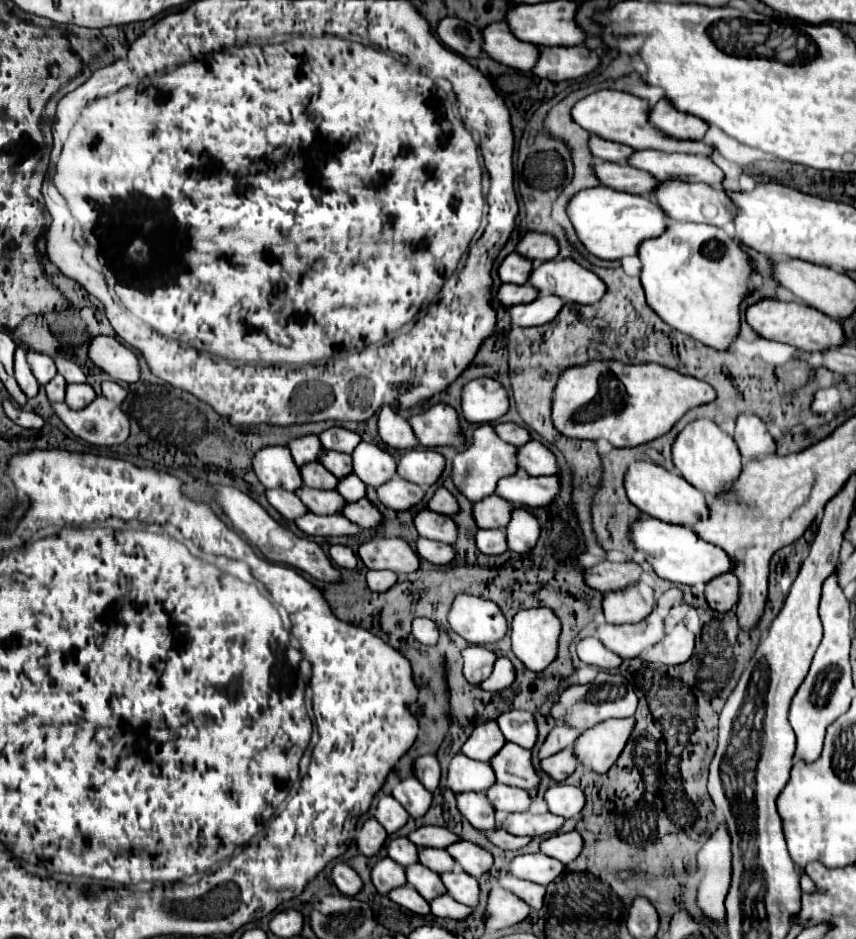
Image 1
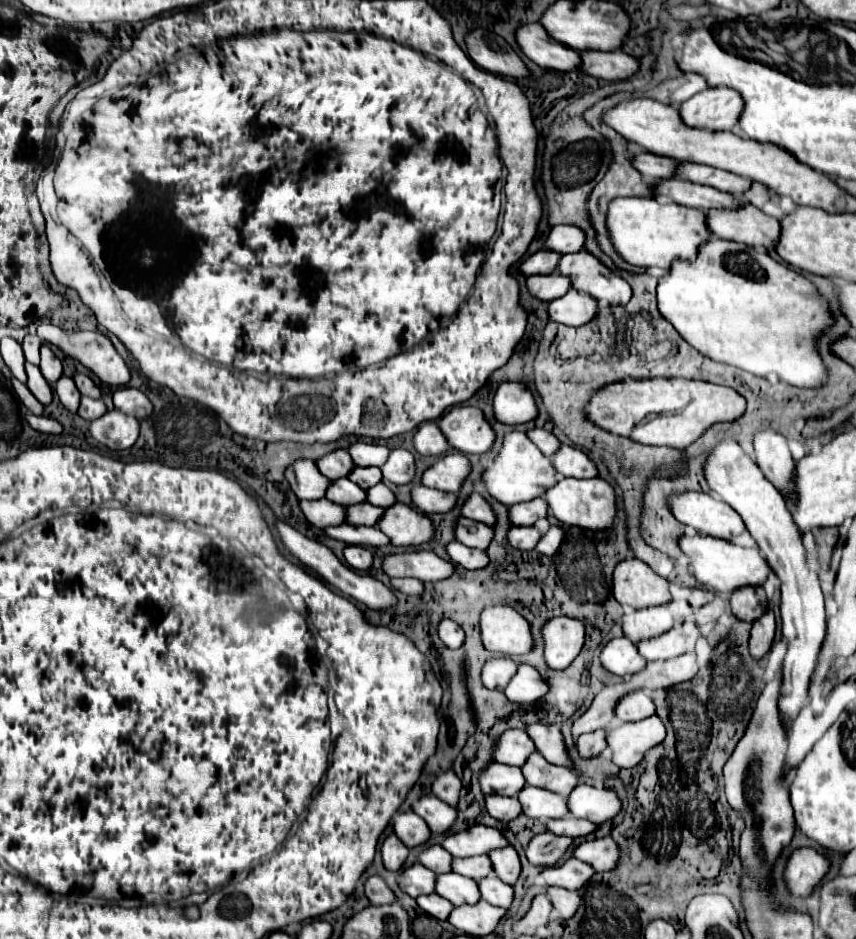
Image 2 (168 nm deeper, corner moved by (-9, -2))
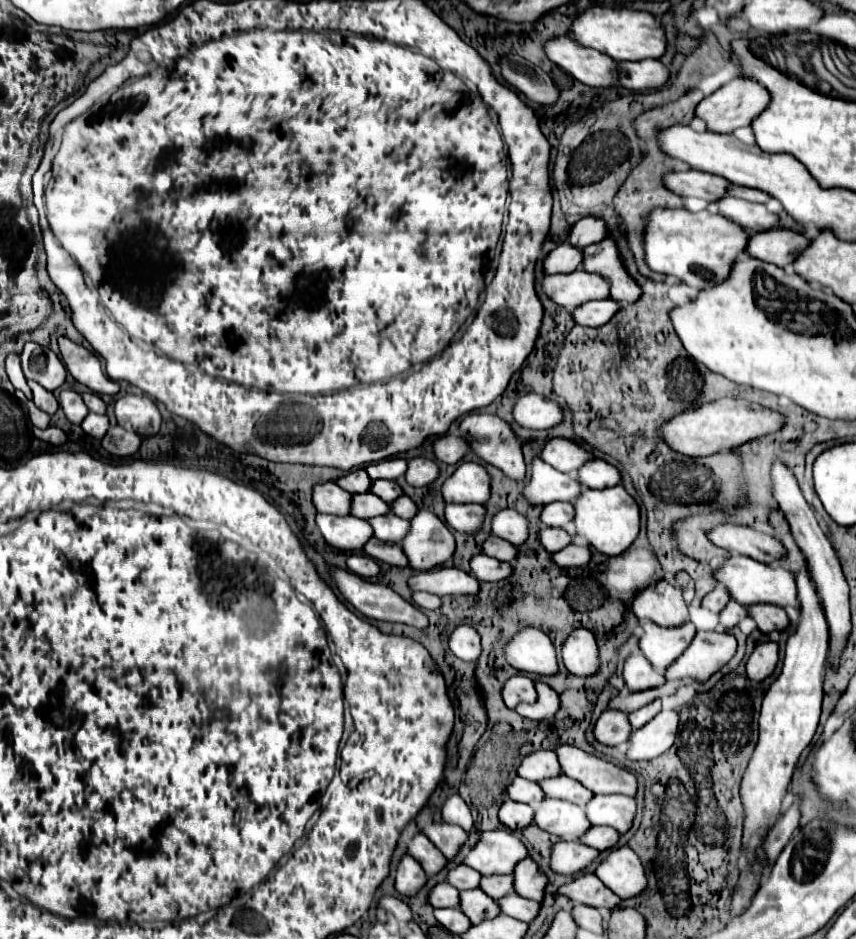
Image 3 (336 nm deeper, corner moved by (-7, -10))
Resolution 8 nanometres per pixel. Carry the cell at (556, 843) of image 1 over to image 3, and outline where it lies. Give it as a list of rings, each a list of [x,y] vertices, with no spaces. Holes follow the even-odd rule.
[[[629,846],[613,848],[607,854],[607,858],[597,866],[595,874],[621,900],[635,898],[647,886],[645,868],[643,868],[639,856]]]

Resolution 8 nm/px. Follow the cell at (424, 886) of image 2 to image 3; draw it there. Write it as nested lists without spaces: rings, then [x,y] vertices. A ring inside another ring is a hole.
[[[441,882],[431,890],[429,902],[435,908],[457,908],[459,890],[455,886],[449,886],[447,882]]]

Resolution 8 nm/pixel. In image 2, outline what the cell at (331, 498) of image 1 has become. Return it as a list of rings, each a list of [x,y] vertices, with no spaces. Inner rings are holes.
[[[359,502],[359,504],[351,504],[351,506],[345,506],[347,510],[347,522],[349,524],[365,524],[365,526],[375,526],[377,520],[381,518],[383,514],[383,508],[377,508],[369,502]]]

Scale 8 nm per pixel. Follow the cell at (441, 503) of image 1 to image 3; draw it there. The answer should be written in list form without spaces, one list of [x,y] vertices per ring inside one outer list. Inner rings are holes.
[[[501,510],[493,522],[493,534],[511,542],[511,544],[525,544],[529,538],[529,520],[515,512],[515,510]]]

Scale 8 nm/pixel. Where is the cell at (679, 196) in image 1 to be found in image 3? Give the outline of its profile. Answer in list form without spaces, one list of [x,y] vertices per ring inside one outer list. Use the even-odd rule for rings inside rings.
[[[775,226],[771,230],[751,234],[747,252],[757,260],[785,268],[797,260],[797,254],[801,254],[805,246],[809,246],[809,238],[805,238],[801,232]]]

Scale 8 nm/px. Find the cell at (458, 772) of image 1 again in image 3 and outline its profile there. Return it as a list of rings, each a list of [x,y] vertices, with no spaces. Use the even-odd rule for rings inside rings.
[[[519,776],[509,786],[507,796],[511,800],[515,800],[515,802],[525,802],[525,804],[531,804],[531,806],[537,806],[537,802],[543,802],[545,800],[545,792],[541,790],[539,784],[529,782],[525,778],[519,778]]]

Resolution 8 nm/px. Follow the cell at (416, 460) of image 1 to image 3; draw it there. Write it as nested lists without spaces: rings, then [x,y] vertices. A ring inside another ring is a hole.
[[[463,462],[457,472],[445,480],[441,492],[445,502],[485,504],[491,496],[491,476],[483,464]]]

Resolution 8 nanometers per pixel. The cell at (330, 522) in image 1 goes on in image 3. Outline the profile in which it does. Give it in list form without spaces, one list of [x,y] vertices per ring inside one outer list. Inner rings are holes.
[[[371,538],[365,544],[363,552],[369,554],[371,558],[375,558],[375,560],[381,560],[381,562],[387,562],[387,564],[393,564],[393,566],[409,566],[409,562],[405,558],[405,552],[401,550],[399,544],[381,542],[377,538]]]

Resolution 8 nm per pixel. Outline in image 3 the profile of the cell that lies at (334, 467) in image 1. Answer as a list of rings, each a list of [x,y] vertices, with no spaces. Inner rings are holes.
[[[375,480],[371,486],[371,492],[377,494],[379,498],[383,498],[385,502],[395,502],[399,496],[403,496],[401,486],[391,480]]]

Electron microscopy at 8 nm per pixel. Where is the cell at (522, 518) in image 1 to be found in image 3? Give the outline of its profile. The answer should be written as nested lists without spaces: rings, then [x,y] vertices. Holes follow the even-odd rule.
[[[571,544],[571,546],[555,552],[553,560],[561,568],[581,568],[581,566],[587,566],[591,562],[591,550],[589,550],[589,546]]]

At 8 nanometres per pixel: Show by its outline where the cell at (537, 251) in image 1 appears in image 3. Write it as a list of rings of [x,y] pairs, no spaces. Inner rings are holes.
[[[597,216],[581,218],[581,222],[577,222],[569,232],[569,242],[577,248],[597,244],[603,238],[607,238],[607,224],[603,222],[603,218]]]

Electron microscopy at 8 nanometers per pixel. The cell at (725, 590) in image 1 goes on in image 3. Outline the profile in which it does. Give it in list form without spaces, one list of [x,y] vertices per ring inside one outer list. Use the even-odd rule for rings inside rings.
[[[755,604],[749,608],[749,616],[757,622],[757,626],[763,634],[771,634],[775,630],[789,628],[789,616],[781,606]]]

